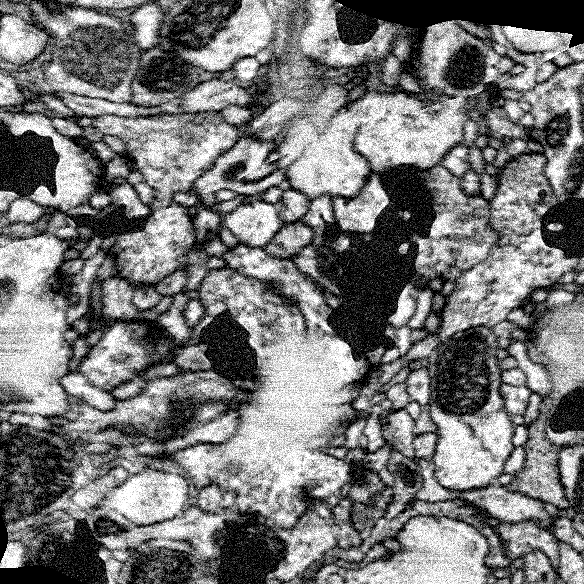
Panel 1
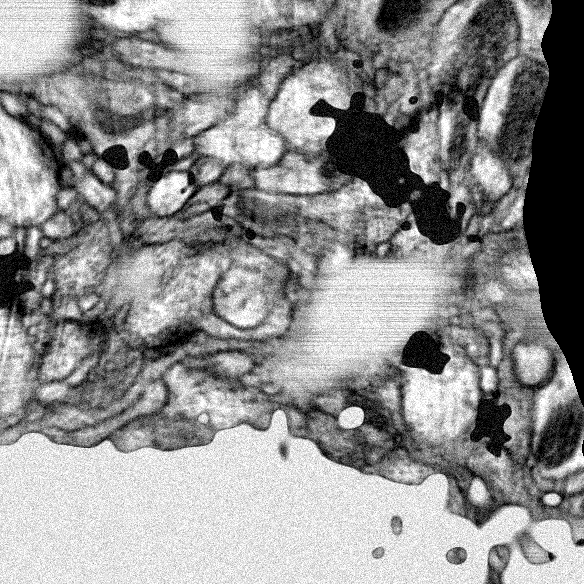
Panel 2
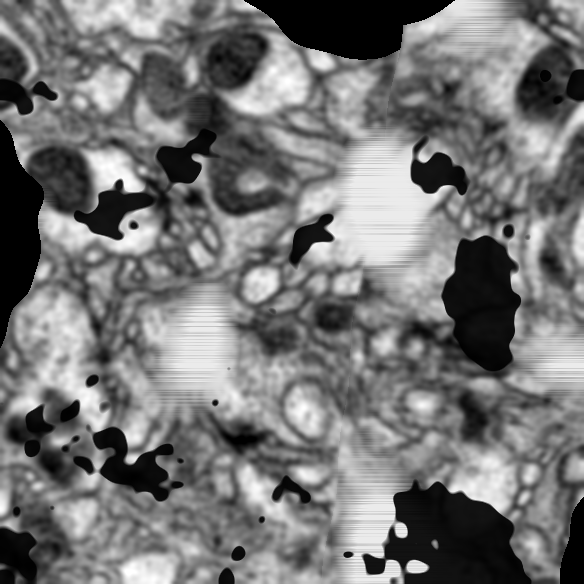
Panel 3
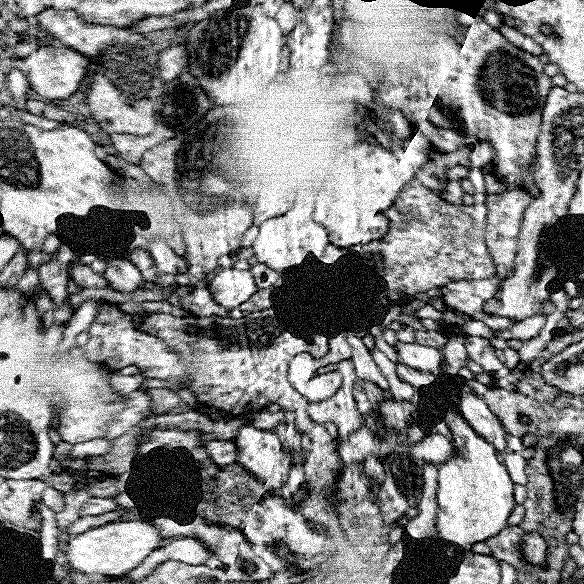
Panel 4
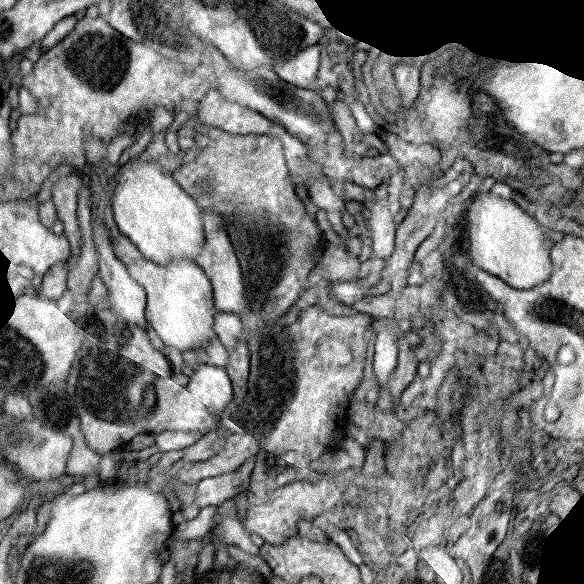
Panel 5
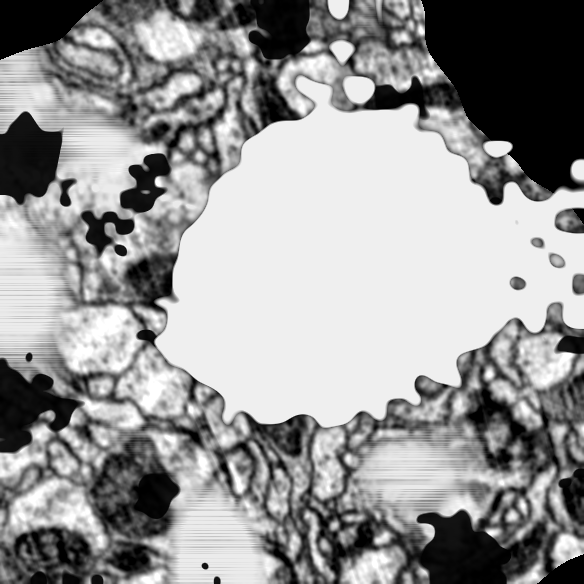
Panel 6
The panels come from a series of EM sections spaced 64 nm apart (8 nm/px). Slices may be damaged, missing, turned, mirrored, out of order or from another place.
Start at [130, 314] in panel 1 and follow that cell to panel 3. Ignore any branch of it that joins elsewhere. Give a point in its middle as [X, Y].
[150, 360]

